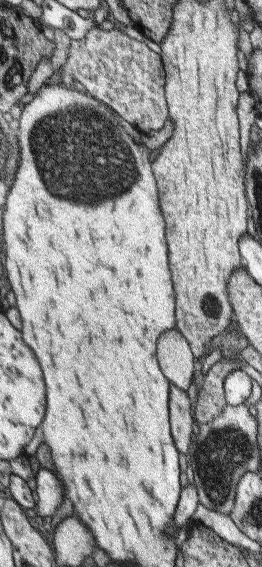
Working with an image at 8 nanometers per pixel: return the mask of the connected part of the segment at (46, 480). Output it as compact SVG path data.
M40 468L34 475L34 483L36 484L36 502L31 512L42 518L46 515L54 515L54 511L62 503L64 494L62 483L54 477L54 473L50 473L50 470L45 468Z

